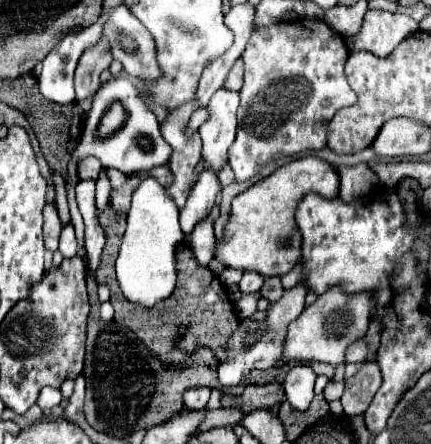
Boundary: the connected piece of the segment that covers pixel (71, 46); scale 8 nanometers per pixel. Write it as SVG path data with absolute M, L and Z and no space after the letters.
M99 17L89 28L65 36L43 60L43 70L39 76L41 94L55 104L75 102L74 73L75 66L83 50L95 46L102 35L105 19Z

